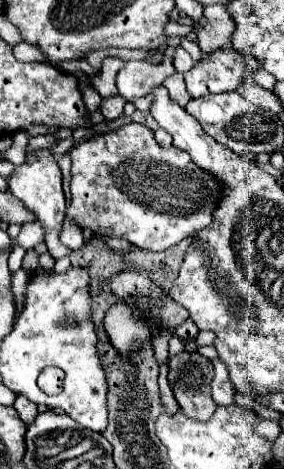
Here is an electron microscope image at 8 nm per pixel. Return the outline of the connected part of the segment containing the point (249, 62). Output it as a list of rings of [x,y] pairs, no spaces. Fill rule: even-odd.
[[[231,48],[217,50],[185,74],[187,92],[191,98],[233,92],[253,68],[261,68],[261,64],[253,58],[237,56],[237,52],[233,52]]]

